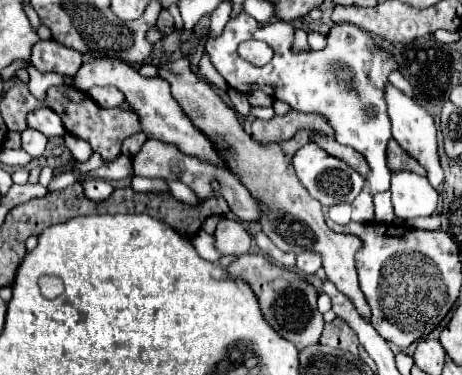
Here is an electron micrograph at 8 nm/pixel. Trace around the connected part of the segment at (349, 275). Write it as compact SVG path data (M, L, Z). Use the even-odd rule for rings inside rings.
M178 58L164 61L159 65L159 76L167 78L171 87L171 96L179 102L181 110L191 118L197 130L207 134L211 138L211 144L215 150L219 150L219 156L227 164L227 168L237 176L237 180L259 198L259 206L263 206L263 218L259 218L261 230L271 238L271 242L281 248L283 252L301 254L303 250L315 250L323 256L323 268L327 272L327 278L343 292L347 294L357 312L363 318L371 316L371 310L363 298L363 292L359 290L357 272L355 272L355 252L361 248L361 240L355 236L337 234L331 228L325 226L321 204L313 200L307 190L303 190L301 182L295 176L295 170L291 166L293 154L309 142L311 130L299 130L291 140L269 144L269 150L257 150L257 146L249 144L249 138L235 138L235 110L229 108L221 96L213 90L213 86L199 76L195 76L189 68L187 58Z

